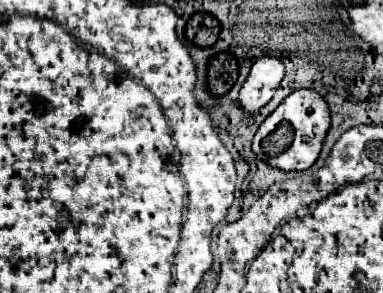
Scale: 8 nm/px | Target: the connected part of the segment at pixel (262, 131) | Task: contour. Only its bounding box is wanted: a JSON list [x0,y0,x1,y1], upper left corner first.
[252,89,330,173]

